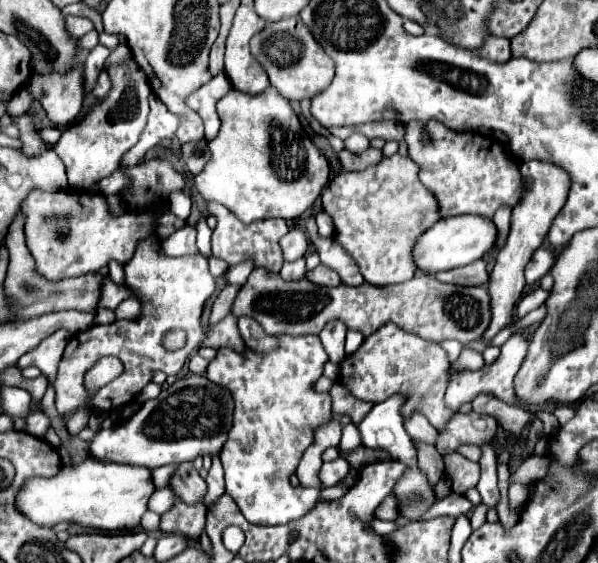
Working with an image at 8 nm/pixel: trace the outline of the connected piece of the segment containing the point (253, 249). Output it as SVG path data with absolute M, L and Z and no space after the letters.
M207 202L209 214L217 218L217 226L213 230L211 237L212 255L225 260L229 266L235 266L245 260L253 260L255 268L265 268L269 272L279 272L283 266L283 256L279 248L279 240L289 232L287 222L283 218L267 218L267 220L257 220L251 224L243 224L237 220L225 206L217 202Z

